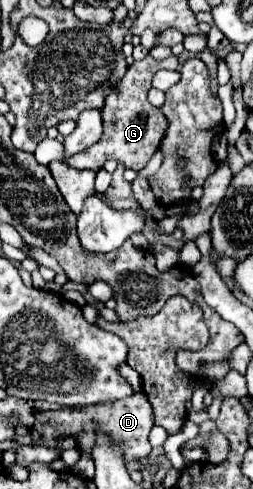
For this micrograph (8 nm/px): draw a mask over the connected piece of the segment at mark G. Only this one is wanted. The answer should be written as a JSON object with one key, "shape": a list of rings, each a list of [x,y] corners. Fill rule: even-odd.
{"shape":[[[145,56],[143,60],[137,60],[127,68],[127,74],[115,86],[115,90],[107,96],[107,102],[103,106],[103,136],[101,136],[101,140],[97,144],[89,146],[87,150],[75,154],[73,160],[69,160],[69,164],[73,168],[101,170],[101,166],[107,160],[123,162],[127,168],[131,168],[135,172],[145,168],[149,158],[157,152],[159,142],[167,130],[167,120],[163,118],[161,110],[151,106],[147,100],[147,92],[151,88],[151,78],[161,68],[177,70],[179,68],[177,56],[169,56],[167,60],[161,60],[161,62],[151,56]]]}

